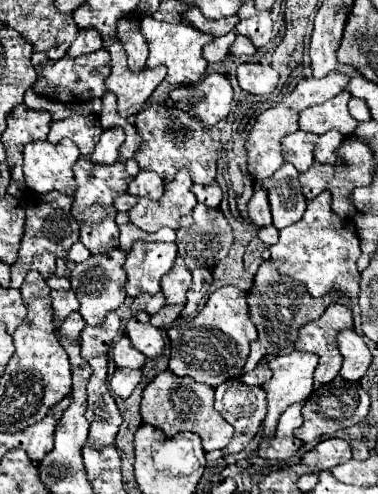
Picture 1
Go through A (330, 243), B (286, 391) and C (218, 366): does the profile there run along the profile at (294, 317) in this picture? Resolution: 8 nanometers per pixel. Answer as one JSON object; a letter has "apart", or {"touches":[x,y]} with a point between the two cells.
{"A":{"touches":[299,280]},"B":{"touches":[281,354]},"C":{"touches":[255,328]}}

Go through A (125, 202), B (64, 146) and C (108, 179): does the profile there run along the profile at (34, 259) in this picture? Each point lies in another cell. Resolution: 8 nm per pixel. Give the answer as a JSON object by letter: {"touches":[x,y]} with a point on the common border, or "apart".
{"A":"apart","B":{"touches":[54,190]},"C":{"touches":[75,218]}}

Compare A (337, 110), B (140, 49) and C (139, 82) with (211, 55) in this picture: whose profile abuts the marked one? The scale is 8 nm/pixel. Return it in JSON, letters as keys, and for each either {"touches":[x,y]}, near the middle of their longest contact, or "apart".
{"A":"apart","B":"apart","C":"apart"}

